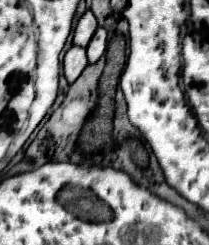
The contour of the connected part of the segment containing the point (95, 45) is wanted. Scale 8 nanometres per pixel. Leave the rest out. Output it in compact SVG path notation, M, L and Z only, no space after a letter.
M98 28L96 34L92 36L90 44L86 46L86 54L88 54L88 62L96 62L104 52L106 52L106 42L108 42L108 34L104 28Z

